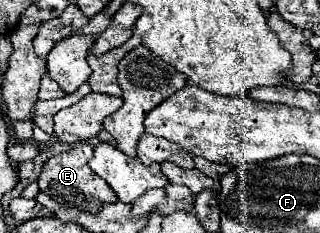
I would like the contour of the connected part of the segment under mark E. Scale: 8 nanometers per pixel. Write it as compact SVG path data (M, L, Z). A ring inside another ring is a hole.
M83 143L77 145L75 149L55 155L49 161L45 161L41 175L39 175L39 189L43 193L47 193L49 197L53 197L55 201L59 201L61 205L69 205L69 207L77 207L81 211L91 211L97 213L101 209L101 203L115 203L117 197L113 193L113 189L89 167L89 159L93 157L93 147Z

